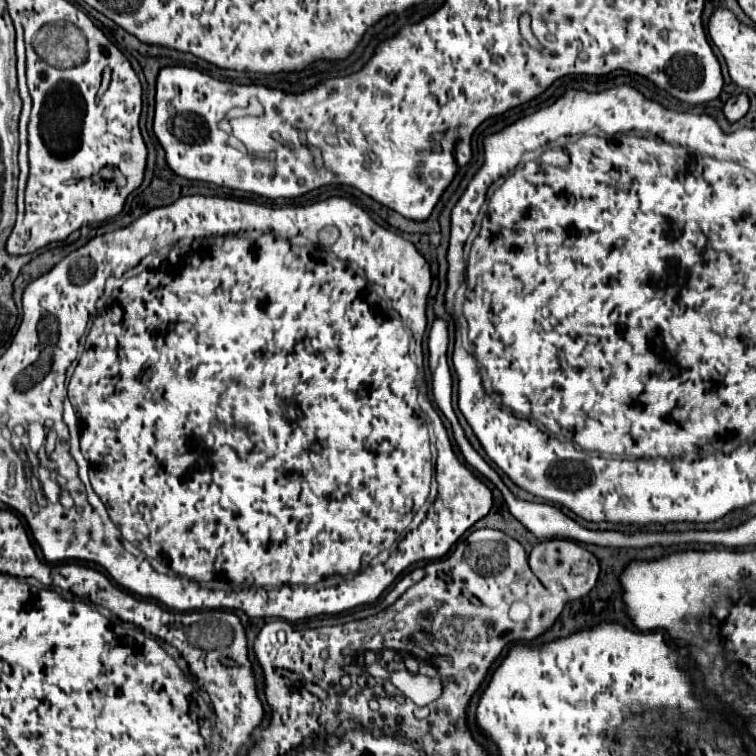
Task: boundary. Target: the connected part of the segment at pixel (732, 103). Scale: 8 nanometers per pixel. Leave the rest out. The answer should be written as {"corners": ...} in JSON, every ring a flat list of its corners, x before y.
{"corners":[[745,93,731,97,731,99,725,103,725,107,723,107,725,119,727,119,729,123,739,121,747,111,749,111,749,99,747,99,747,95,745,95]]}

